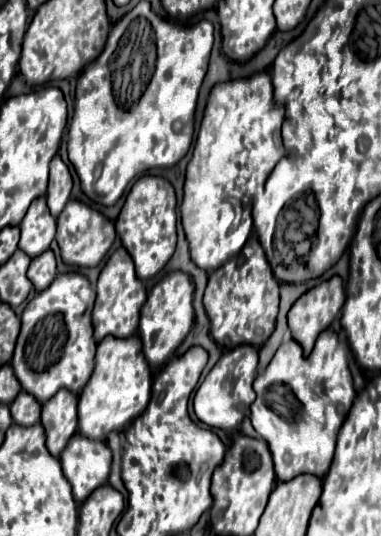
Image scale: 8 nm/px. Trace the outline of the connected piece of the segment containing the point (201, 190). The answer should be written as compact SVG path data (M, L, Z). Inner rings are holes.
M267 71L255 73L247 79L233 79L227 83L217 83L207 99L203 121L197 133L193 157L185 173L185 195L181 203L181 223L189 241L191 259L197 267L211 271L235 257L245 245L251 229L251 199L259 185L265 183L277 161L285 155L281 143L281 125L285 119L283 107L275 103L273 81Z

